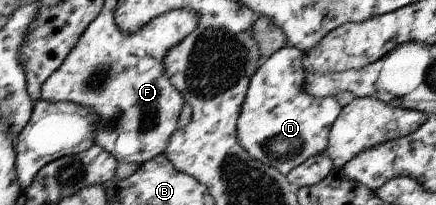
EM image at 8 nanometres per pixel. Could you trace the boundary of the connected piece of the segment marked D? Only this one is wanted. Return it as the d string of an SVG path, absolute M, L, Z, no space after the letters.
M287 45L263 60L248 85L238 119L238 139L243 149L251 155L253 160L271 166L283 175L287 175L310 157L326 153L331 125L342 110L336 97L316 98L305 93L302 85L307 74L302 66L302 57L303 51L299 47Z

